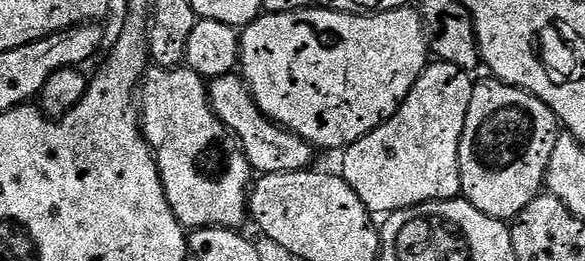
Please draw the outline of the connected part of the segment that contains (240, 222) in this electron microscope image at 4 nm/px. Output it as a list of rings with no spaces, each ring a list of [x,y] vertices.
[[[187,65],[180,67],[150,66],[139,87],[139,110],[145,141],[153,151],[161,184],[173,216],[186,229],[198,227],[244,228],[249,219],[249,192],[255,179],[252,165],[247,161],[241,143],[223,125],[220,117],[209,104],[207,80]]]

